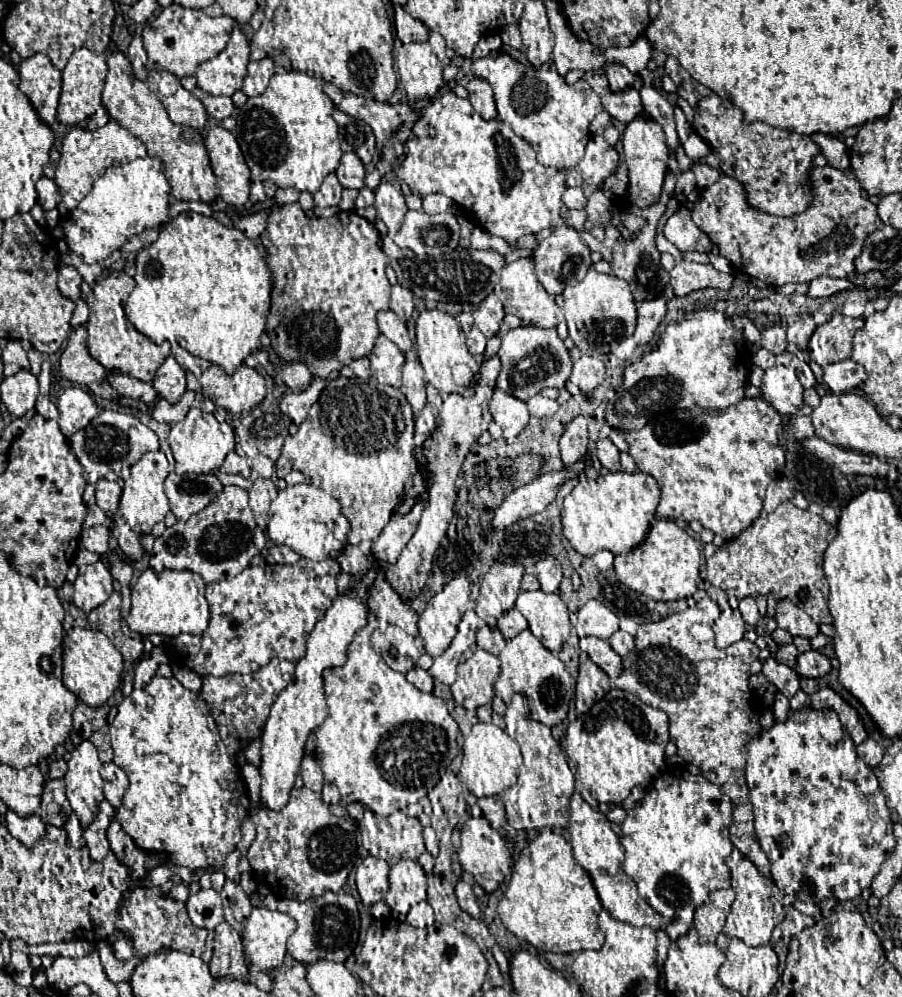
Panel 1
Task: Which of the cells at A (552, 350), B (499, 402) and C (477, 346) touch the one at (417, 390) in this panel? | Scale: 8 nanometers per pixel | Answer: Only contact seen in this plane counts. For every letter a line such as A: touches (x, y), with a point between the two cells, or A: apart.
A: apart
B: apart
C: apart

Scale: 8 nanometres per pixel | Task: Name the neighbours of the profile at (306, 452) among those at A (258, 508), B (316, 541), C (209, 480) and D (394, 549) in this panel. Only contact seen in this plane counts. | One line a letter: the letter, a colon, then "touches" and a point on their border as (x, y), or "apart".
A: apart
B: touches (338, 503)
C: apart
D: touches (382, 529)

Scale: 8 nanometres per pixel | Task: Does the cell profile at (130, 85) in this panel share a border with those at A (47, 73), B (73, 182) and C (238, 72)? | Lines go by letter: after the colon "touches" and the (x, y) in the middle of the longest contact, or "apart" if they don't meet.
A: apart
B: touches (131, 133)
C: apart

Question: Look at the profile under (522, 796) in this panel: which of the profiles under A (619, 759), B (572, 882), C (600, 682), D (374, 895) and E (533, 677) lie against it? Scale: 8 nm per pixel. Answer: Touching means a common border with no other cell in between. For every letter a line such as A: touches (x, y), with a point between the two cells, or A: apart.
A: touches (565, 754)
B: touches (550, 828)
C: apart
D: apart
E: touches (527, 710)

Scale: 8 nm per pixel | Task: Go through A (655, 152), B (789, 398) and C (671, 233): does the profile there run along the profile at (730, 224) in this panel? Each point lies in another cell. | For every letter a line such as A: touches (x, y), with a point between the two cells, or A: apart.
A: apart
B: apart
C: touches (698, 226)

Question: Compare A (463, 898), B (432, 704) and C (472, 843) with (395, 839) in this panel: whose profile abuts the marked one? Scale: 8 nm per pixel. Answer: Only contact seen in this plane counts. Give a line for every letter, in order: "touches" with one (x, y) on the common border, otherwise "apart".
A: apart
B: touches (389, 813)
C: apart

